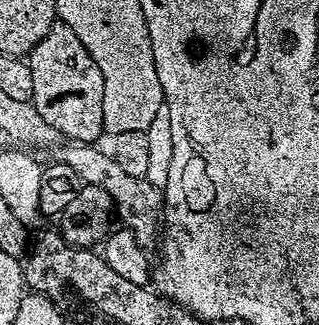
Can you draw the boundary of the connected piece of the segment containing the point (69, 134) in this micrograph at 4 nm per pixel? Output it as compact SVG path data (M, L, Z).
M55 22L44 38L30 50L28 62L32 69L32 102L36 113L40 113L40 117L44 117L44 121L48 121L48 125L52 125L63 140L97 144L105 128L104 77L100 73L100 65L96 65L88 49L84 49L84 41L72 33L67 23Z

